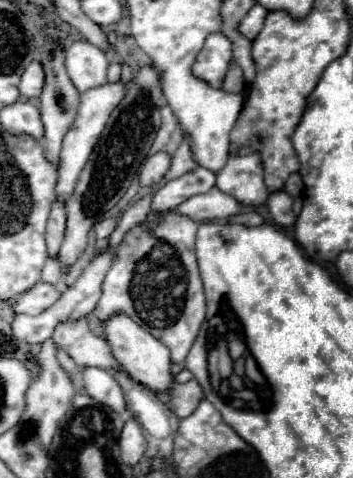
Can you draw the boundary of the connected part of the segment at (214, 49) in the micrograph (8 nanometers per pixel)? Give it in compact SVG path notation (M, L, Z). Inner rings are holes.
M211 33L193 65L193 73L211 87L221 87L233 57L233 43L223 33Z

